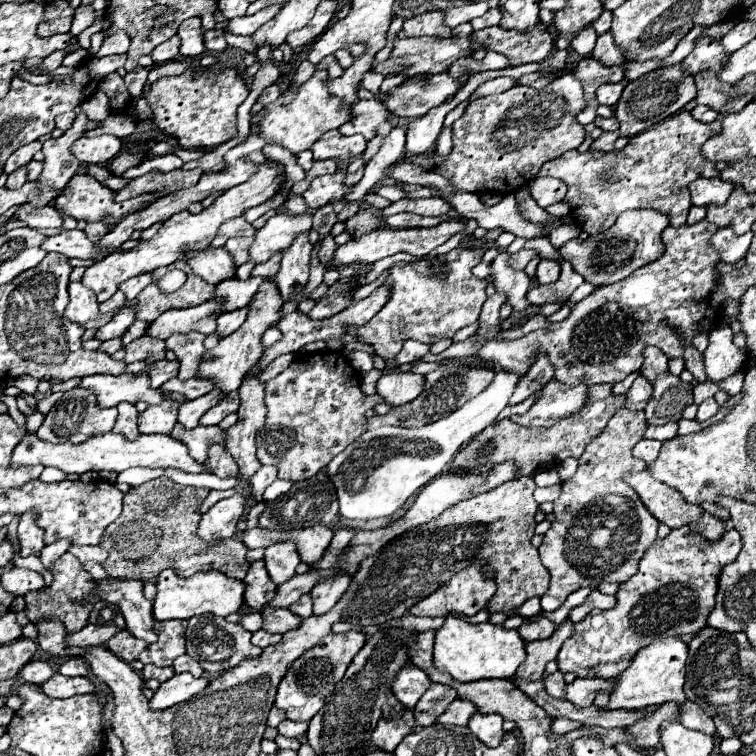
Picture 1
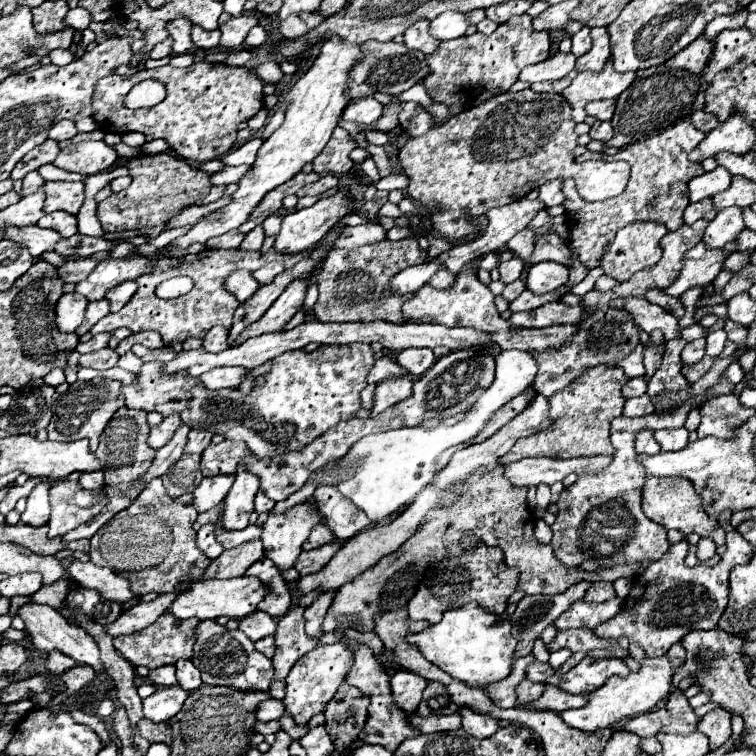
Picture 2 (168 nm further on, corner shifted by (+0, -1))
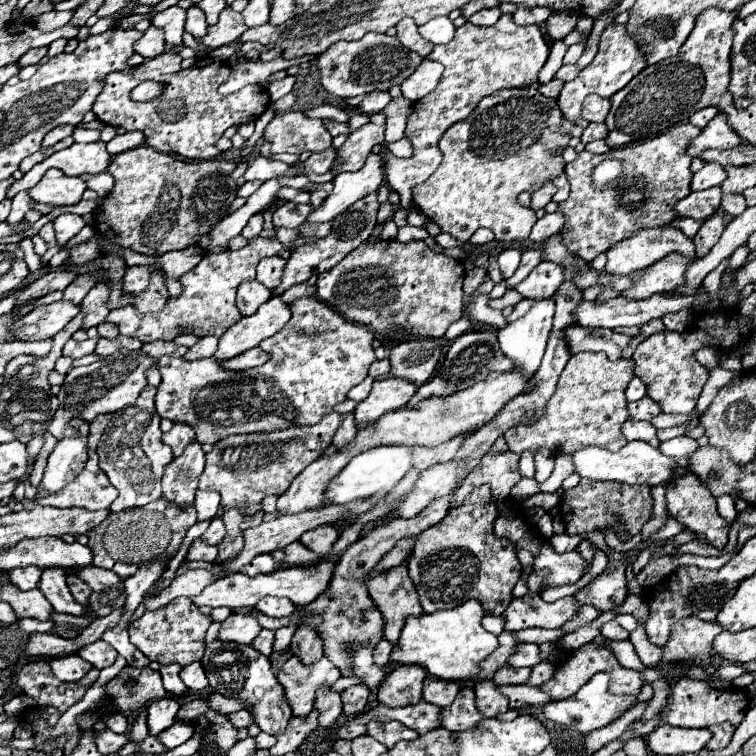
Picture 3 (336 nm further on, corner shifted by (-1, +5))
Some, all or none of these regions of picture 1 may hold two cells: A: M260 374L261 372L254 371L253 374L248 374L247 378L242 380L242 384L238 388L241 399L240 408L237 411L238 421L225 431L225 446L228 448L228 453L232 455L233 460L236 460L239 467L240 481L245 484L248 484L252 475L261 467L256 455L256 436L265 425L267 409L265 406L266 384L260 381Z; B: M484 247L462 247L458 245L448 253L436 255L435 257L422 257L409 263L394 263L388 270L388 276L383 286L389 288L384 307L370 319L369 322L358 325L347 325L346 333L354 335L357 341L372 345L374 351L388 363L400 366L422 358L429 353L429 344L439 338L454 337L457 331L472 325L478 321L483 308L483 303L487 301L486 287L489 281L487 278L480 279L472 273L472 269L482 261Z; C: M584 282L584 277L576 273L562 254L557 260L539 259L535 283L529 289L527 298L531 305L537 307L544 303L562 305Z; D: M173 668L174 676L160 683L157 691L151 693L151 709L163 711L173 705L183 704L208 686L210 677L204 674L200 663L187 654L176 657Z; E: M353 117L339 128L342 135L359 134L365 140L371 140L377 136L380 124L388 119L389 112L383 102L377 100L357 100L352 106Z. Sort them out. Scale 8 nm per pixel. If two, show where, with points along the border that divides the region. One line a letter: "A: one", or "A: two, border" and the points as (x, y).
A: one
B: two, border (428, 344), (420, 340), (406, 339), (393, 361)
C: two, border (557, 260), (560, 267), (557, 279), (547, 283), (535, 283)
D: two, border (175, 674), (184, 671), (189, 671), (196, 676), (203, 674)
E: one

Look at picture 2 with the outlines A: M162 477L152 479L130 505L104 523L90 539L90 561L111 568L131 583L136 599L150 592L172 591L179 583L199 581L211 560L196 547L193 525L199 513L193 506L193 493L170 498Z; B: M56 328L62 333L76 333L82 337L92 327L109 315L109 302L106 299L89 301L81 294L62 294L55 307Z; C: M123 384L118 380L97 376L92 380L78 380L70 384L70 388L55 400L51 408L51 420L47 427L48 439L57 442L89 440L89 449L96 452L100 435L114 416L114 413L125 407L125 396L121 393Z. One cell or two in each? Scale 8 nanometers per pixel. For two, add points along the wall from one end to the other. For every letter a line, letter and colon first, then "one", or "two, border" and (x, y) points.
A: one
B: two, border (89, 301), (86, 304), (83, 319), (75, 332)
C: one

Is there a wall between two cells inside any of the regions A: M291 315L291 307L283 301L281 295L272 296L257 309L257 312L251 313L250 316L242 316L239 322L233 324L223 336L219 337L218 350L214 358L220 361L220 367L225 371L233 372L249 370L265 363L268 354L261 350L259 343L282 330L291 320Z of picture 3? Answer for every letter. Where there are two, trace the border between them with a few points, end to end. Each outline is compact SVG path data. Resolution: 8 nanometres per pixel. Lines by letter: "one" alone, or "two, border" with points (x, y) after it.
A: two, border (258, 347), (251, 347), (220, 361)

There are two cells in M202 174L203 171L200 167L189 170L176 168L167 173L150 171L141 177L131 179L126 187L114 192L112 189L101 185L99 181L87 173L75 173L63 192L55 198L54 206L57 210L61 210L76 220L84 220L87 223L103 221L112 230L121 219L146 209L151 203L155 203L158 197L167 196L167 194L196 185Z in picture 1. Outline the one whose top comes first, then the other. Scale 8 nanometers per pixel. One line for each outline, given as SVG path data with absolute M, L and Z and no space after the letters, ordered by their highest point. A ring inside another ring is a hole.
M200 167L189 170L176 168L167 173L150 171L141 177L131 179L126 187L117 191L116 201L131 199L131 197L146 192L155 193L157 197L167 196L167 194L196 185L202 174L203 171Z
M75 173L72 176L72 180L66 185L66 188L63 189L63 192L55 198L54 206L57 210L61 210L76 220L84 220L87 223L103 221L112 230L114 226L118 225L121 219L146 209L151 203L155 203L158 198L155 193L146 192L141 193L139 196L131 197L131 199L116 201L116 194L117 192L101 185L93 176L91 177L87 173Z

